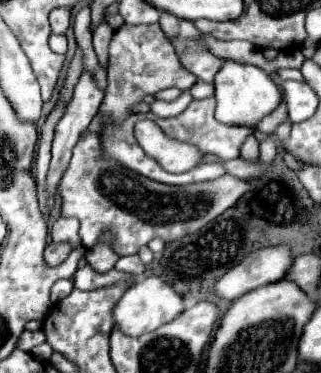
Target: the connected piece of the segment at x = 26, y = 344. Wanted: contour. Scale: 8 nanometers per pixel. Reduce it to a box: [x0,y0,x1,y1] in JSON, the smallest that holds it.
[17,330,46,352]

